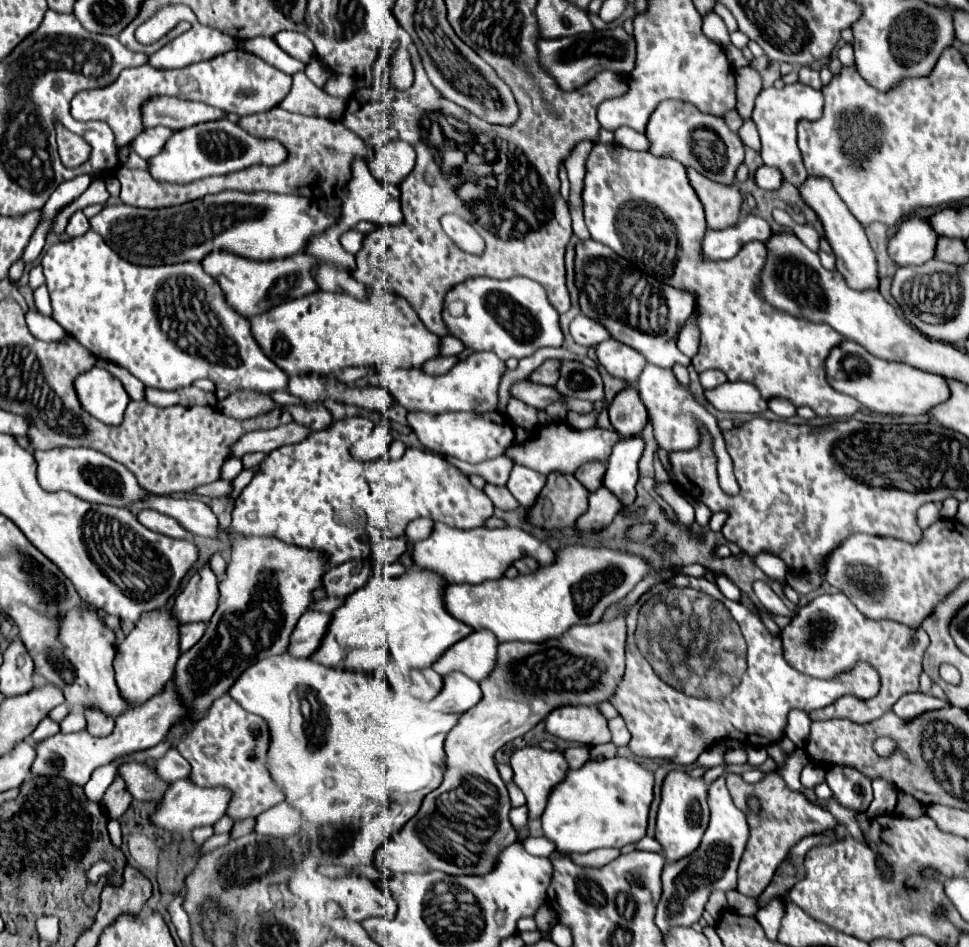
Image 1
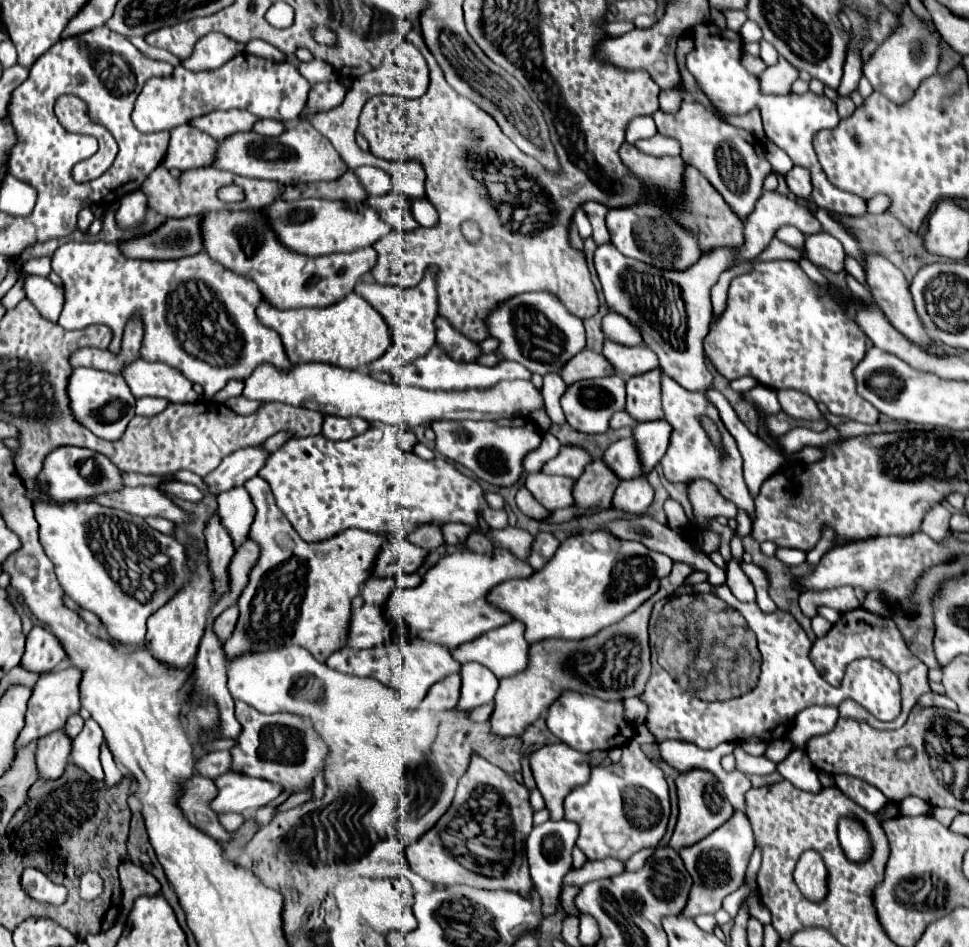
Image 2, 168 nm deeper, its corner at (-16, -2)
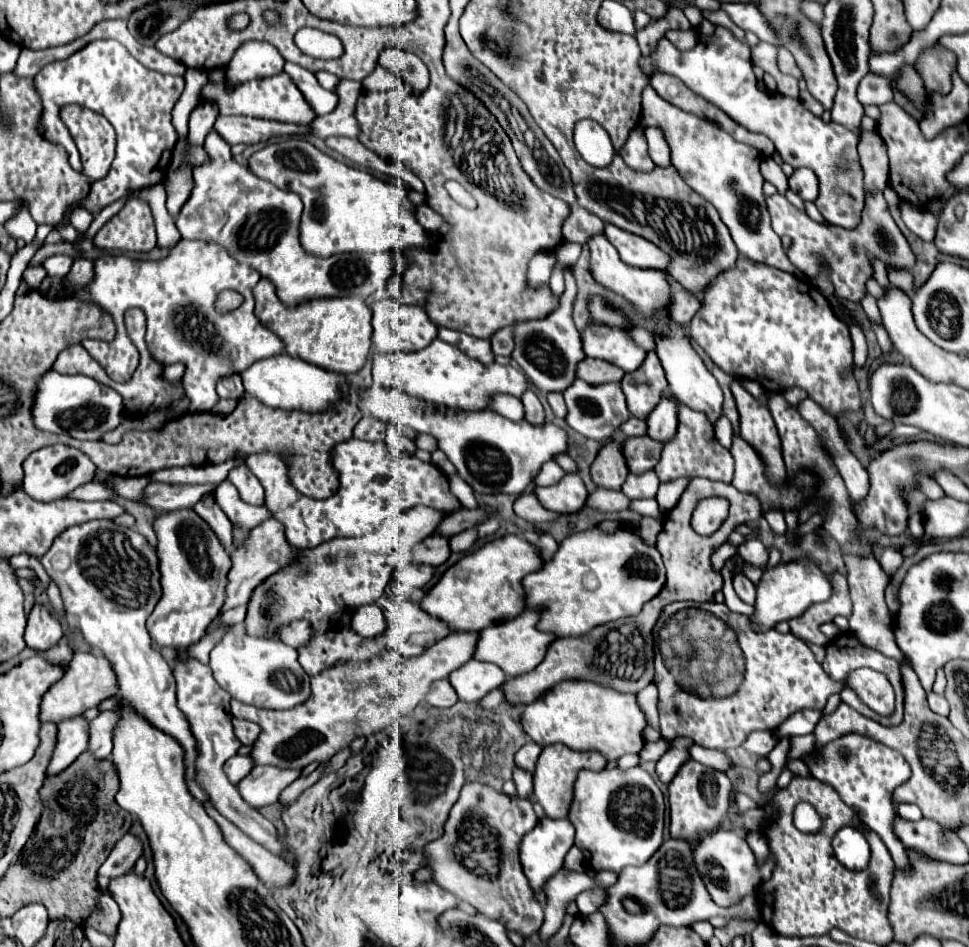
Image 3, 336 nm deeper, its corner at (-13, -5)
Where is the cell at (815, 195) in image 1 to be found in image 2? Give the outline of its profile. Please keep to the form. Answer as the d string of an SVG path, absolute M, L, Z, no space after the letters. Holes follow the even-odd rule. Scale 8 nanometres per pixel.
M876 252L866 254L864 272L866 272L866 284L868 284L870 292L872 292L872 298L882 308L882 312L886 314L890 324L896 330L900 330L904 336L908 336L910 340L914 340L914 342L922 344L924 348L932 350L932 340L930 340L928 332L924 330L922 322L918 320L918 314L914 310L914 304L912 304L912 296L908 292L908 280L904 278L904 274L892 262L888 262L888 258L884 258L882 254L876 254Z

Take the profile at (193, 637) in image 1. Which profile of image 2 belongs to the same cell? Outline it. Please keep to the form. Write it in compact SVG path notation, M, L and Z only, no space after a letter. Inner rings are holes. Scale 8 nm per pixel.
M230 606L228 610L224 610L224 614L220 614L220 616L216 618L216 622L212 624L212 630L214 630L214 634L220 638L220 642L228 640L228 636L230 636L232 630L234 630L236 620L238 620L238 606Z

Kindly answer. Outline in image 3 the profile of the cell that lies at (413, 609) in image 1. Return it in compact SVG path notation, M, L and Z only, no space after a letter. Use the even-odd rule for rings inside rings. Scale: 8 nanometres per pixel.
M507 535L485 543L479 551L463 557L449 567L441 581L419 603L429 615L443 619L455 633L481 631L493 623L517 617L525 609L525 591L521 579L543 567L543 557L529 541Z

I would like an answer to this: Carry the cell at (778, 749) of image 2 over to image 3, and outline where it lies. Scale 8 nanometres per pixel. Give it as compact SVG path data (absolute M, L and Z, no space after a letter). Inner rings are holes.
M803 735L803 737L795 737L791 739L791 751L789 751L789 759L797 759L801 757L803 753L809 753L813 751L815 747L815 741L813 741L813 735Z

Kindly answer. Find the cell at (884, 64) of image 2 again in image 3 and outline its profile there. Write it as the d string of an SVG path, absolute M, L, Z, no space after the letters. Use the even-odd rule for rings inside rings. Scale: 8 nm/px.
M869 73L867 77L861 79L861 85L857 87L857 99L861 101L861 105L883 105L889 103L893 97L893 89L889 85L891 81L887 77L879 77Z

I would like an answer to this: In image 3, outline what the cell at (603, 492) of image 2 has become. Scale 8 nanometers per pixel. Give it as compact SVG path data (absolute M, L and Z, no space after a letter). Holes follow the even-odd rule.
M613 439L611 443L603 445L597 459L591 465L591 477L597 487L607 487L619 491L629 475L629 467L625 455L621 453L623 439Z

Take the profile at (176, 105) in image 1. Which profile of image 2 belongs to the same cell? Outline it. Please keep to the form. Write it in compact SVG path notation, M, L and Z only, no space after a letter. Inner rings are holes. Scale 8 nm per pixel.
M226 110L226 112L212 112L212 114L204 114L200 118L194 118L190 122L190 126L206 132L208 136L222 140L234 132L240 130L252 130L254 122L258 118L246 110Z

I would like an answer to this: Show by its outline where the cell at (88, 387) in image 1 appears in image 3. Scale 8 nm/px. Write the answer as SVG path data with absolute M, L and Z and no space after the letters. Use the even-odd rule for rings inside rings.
M47 371L37 379L37 393L33 399L33 421L37 429L49 433L69 433L75 439L99 441L103 433L115 429L123 421L123 401L113 389L93 381L85 375L61 375Z

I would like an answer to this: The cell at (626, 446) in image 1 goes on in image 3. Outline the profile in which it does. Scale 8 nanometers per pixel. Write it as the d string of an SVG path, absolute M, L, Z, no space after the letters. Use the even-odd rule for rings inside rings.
M663 395L659 405L649 413L649 437L657 441L669 441L677 433L677 401Z

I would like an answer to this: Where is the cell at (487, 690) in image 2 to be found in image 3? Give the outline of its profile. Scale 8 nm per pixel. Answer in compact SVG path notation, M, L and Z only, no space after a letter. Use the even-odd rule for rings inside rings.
M471 659L449 675L449 683L461 701L481 701L489 691L505 683L505 673L493 663Z

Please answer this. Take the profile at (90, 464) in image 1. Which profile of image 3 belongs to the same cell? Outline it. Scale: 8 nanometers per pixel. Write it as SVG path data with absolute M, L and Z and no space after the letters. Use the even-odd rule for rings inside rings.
M61 443L33 451L27 457L27 461L23 463L23 469L25 469L23 491L37 501L61 499L69 491L73 491L75 487L93 481L93 477L97 473L97 467L93 465L93 461L83 451L77 451L75 447L67 447L67 445L61 445Z

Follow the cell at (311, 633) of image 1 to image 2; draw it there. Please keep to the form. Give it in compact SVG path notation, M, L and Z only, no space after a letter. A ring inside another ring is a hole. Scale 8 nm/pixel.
M364 604L362 608L352 608L346 648L372 648L388 642L388 638L392 638L392 626L386 622L380 606Z

